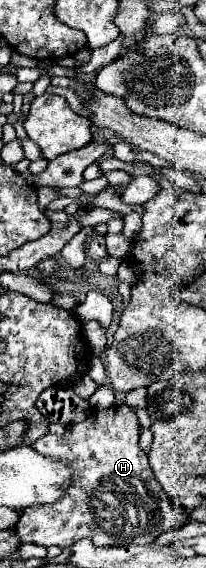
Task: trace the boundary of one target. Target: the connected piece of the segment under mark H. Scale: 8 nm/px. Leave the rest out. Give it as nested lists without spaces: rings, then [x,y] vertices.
[[[112,405],[104,411],[92,411],[84,421],[66,427],[64,435],[52,435],[46,433],[42,439],[38,439],[32,447],[54,459],[68,461],[72,465],[72,485],[68,487],[66,495],[52,503],[52,505],[40,505],[24,509],[16,533],[20,535],[22,543],[36,543],[36,545],[58,545],[58,547],[70,547],[80,539],[92,539],[98,547],[120,547],[126,543],[134,545],[146,545],[152,543],[160,533],[176,531],[188,523],[186,513],[180,507],[174,507],[170,503],[170,495],[158,487],[158,481],[154,479],[154,473],[150,471],[150,463],[146,453],[138,445],[140,441],[140,425],[136,419],[136,411],[128,409],[126,405]]]

